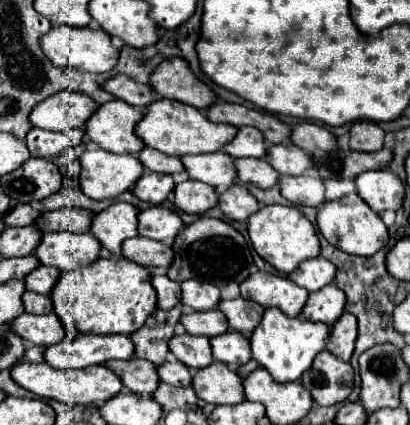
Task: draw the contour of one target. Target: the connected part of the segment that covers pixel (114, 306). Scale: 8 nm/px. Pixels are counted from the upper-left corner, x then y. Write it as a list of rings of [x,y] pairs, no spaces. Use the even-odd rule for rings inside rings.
[[[98,259],[88,267],[62,273],[50,299],[64,325],[92,335],[130,335],[156,309],[156,291],[150,285],[150,273],[128,259]]]

